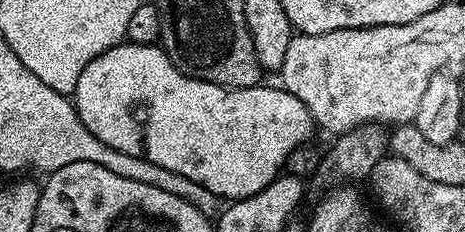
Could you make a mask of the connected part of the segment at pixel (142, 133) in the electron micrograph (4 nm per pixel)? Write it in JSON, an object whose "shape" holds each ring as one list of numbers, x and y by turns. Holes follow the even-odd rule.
{"shape":[[121,43,115,45,110,51,98,55,98,59,86,63,86,71,82,71,82,75,78,75,74,104,76,114,80,116,82,123,86,123,90,135,102,139,102,143,106,143,106,147,114,147,114,151,126,151,126,155,145,157,150,163,158,163,158,167,166,167,166,171,178,171,178,175,186,175,186,179,194,179,194,183,202,183,202,187,206,187,206,191,210,191,214,196,228,203,241,201,258,191,262,191,262,187,266,187,274,178,281,176,282,170,288,164,290,151,294,151,294,147,305,144,311,138,308,136,311,135,314,125,306,103,302,103,302,99,290,95,284,88,271,89,267,83,261,83,249,89,224,89,221,85,188,77,168,58,167,53,159,44],[272,137,280,144,280,149,272,149]]}

